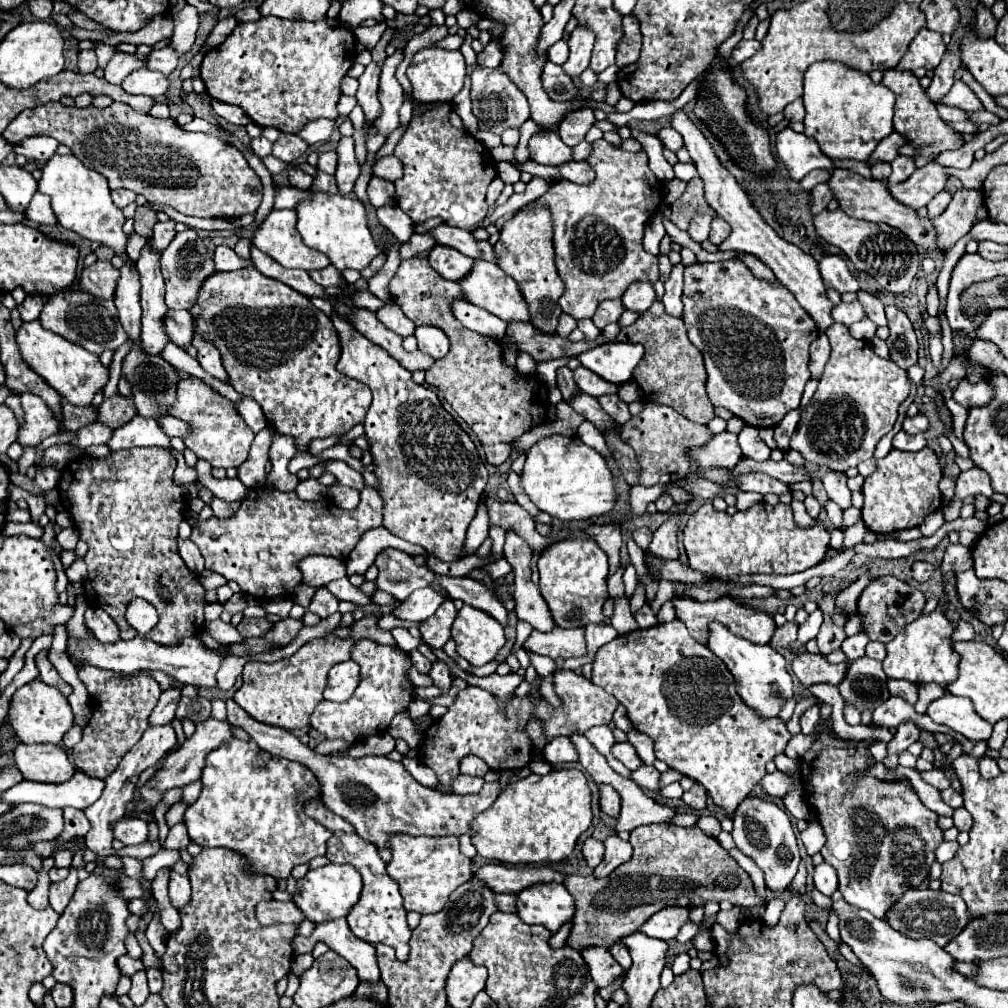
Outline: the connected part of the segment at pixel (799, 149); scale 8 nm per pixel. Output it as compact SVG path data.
M784 128L776 134L776 156L786 164L792 180L802 180L816 168L834 170L832 160L820 152L818 144L792 128Z

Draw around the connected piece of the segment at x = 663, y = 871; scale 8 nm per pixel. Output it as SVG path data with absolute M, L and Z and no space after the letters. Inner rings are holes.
M638 826L630 832L630 844L634 848L632 858L618 866L610 876L566 876L564 886L576 898L578 908L566 940L574 950L582 952L590 946L610 948L636 932L652 914L668 906L694 908L706 900L730 900L742 908L752 908L764 902L756 896L750 876L738 866L738 862L716 838L706 836L698 826Z

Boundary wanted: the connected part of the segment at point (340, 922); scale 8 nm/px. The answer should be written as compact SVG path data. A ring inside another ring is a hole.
M336 918L334 922L322 922L314 928L314 932L310 936L296 936L294 944L292 944L294 954L312 952L316 942L328 944L330 950L334 950L342 958L346 958L358 970L360 980L366 980L366 982L380 980L374 946L368 942L362 942L360 938L354 938L352 930L348 928L346 918Z

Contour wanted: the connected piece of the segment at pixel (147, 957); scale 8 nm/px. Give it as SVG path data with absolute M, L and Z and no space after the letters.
M142 926L142 934L136 934L136 938L138 938L138 944L140 944L140 948L142 948L142 962L144 962L144 966L146 968L156 968L158 966L158 958L156 958L156 954L154 954L154 950L152 950L152 946L148 944L148 940L146 940L146 936L144 936L144 932L146 932L146 926Z

